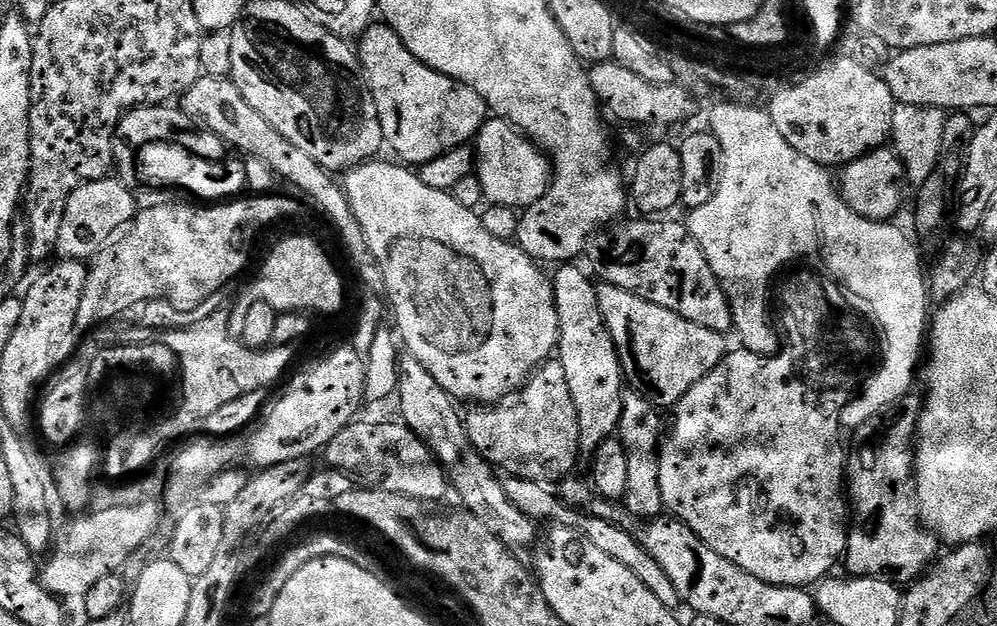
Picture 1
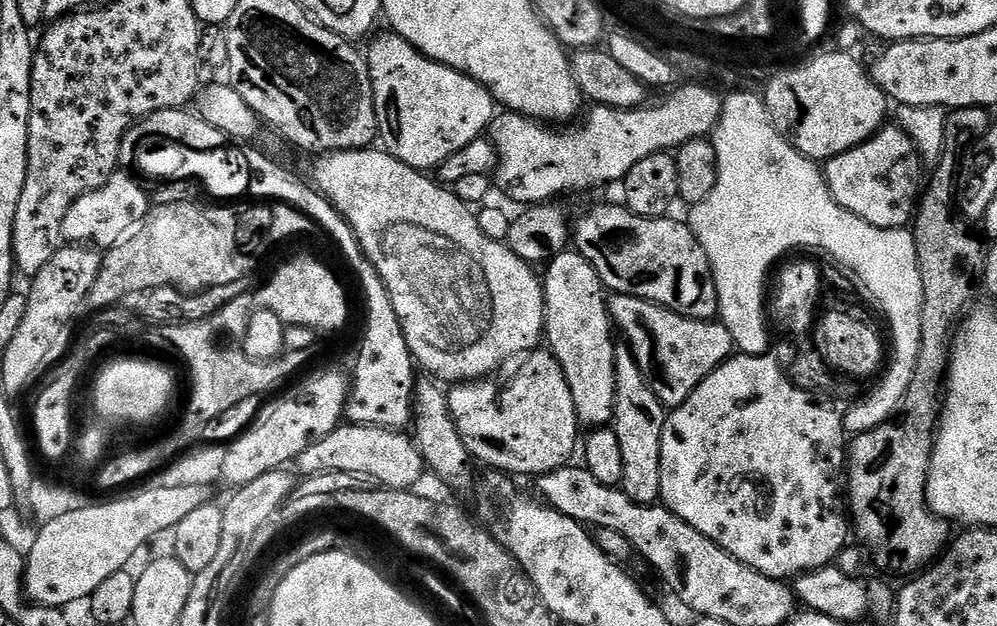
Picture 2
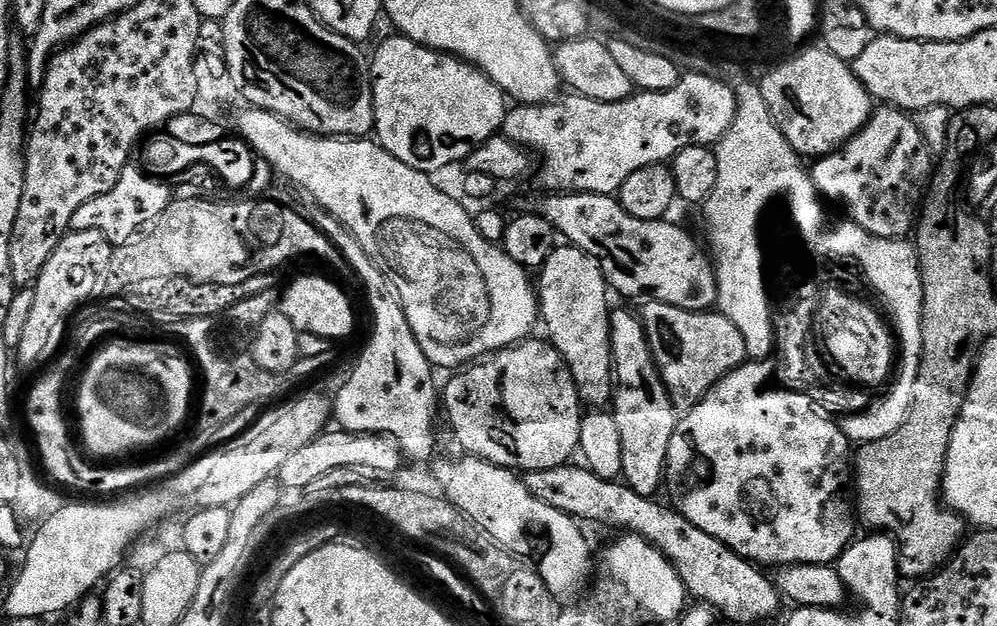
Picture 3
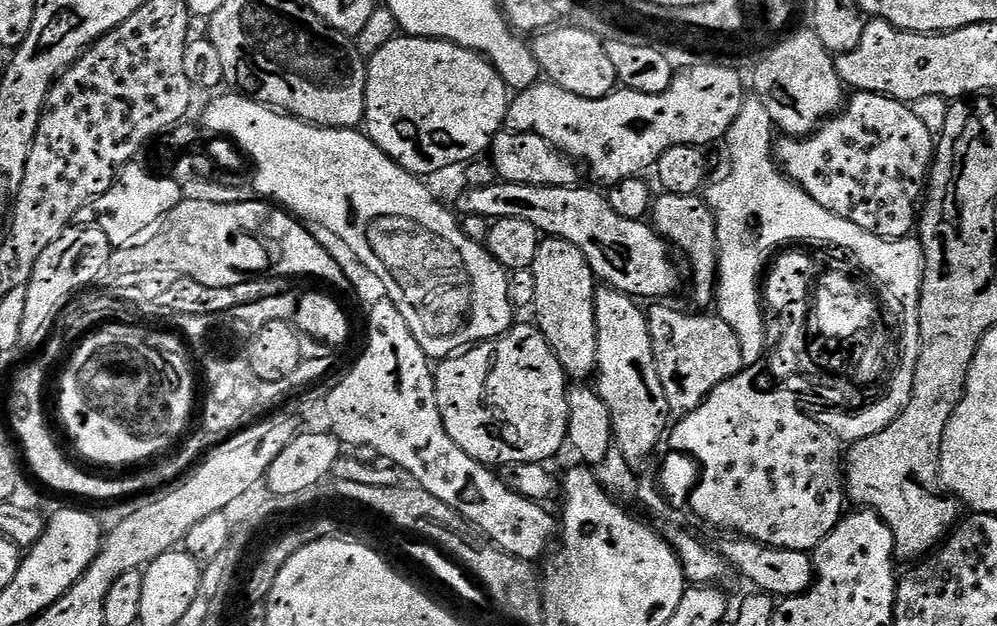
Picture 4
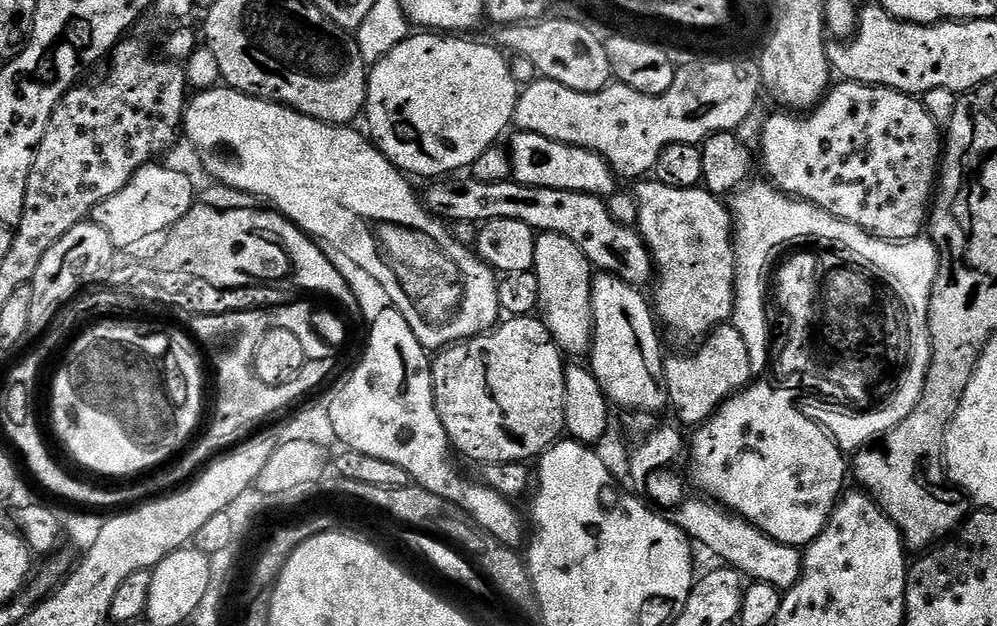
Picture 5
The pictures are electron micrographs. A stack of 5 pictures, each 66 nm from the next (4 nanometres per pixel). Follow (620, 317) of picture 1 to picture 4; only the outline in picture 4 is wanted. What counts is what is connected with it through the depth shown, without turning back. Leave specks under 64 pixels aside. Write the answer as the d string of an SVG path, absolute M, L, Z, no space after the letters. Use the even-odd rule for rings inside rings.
M653 303L646 312L658 378L662 378L662 390L666 390L669 413L687 414L698 410L719 384L734 378L746 367L742 345L738 342L738 334L726 326L720 315L691 316L664 304L667 303Z

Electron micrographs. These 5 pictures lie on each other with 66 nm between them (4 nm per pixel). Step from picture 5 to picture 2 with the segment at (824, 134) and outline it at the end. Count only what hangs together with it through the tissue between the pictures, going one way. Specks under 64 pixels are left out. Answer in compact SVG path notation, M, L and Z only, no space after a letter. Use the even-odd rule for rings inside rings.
M885 126L866 142L830 158L822 171L834 202L862 218L862 222L879 228L908 228L922 192L920 166L922 159L915 140L899 126Z

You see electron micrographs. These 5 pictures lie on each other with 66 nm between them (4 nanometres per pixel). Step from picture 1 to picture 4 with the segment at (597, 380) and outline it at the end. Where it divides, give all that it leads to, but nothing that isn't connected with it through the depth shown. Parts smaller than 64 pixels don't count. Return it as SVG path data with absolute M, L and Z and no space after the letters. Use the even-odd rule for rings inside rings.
M541 239L540 249L530 269L536 283L536 317L540 333L550 342L564 372L573 381L584 382L596 372L598 358L598 330L596 329L596 289L598 277L590 262L565 240Z

